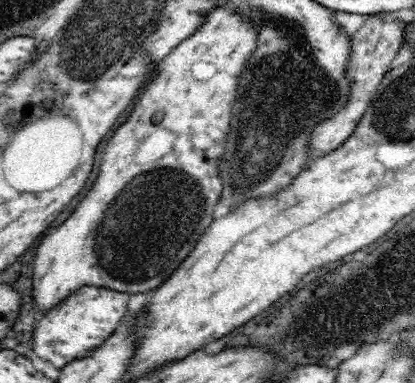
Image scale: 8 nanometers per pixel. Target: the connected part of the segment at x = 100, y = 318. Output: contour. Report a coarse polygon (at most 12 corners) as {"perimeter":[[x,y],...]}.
{"perimeter":[[83,286],[47,311],[33,349],[55,367],[86,358],[131,294]]}

